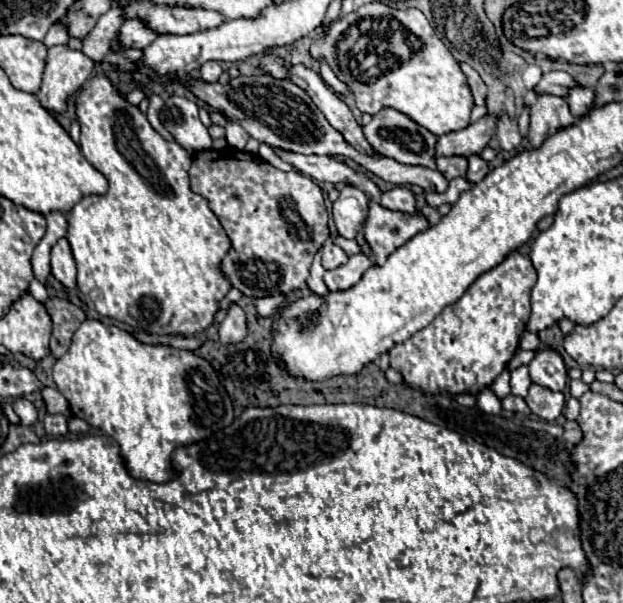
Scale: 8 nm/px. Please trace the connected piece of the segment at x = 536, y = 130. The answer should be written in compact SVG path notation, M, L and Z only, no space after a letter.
M541 93L535 95L535 103L529 105L529 115L531 115L531 125L529 125L529 141L531 147L539 147L543 139L551 136L557 129L573 125L577 119L571 115L569 105L565 99Z

